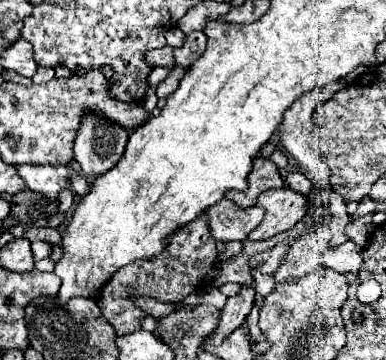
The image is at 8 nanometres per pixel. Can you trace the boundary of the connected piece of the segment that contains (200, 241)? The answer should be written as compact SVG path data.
M202 213L202 217L196 217L194 221L190 221L190 225L184 225L182 229L176 229L174 237L170 237L170 241L166 241L166 249L146 261L134 261L126 267L120 267L114 277L108 281L108 285L100 291L100 309L106 317L106 321L110 321L110 325L114 327L116 335L126 335L126 333L134 333L140 329L140 319L144 317L144 313L130 301L126 299L126 295L148 295L154 297L158 301L164 303L178 303L184 297L188 297L190 293L198 291L204 287L204 279L208 275L208 271L212 269L212 265L216 263L216 241L214 237L210 237L210 229L208 229L208 217L206 213Z

